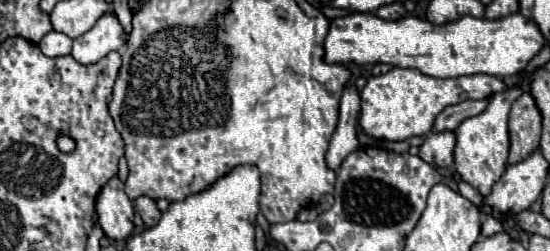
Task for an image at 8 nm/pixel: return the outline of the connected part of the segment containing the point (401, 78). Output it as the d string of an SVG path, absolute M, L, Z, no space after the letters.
M392 68L390 72L382 74L382 76L372 76L368 78L366 86L360 92L360 128L374 138L380 140L408 140L412 136L426 136L432 132L434 120L436 116L452 104L458 104L462 100L480 100L486 98L490 94L496 92L504 92L506 84L496 78L496 76L488 76L488 74L472 74L472 76L460 76L460 78L432 78L422 74L416 68Z

